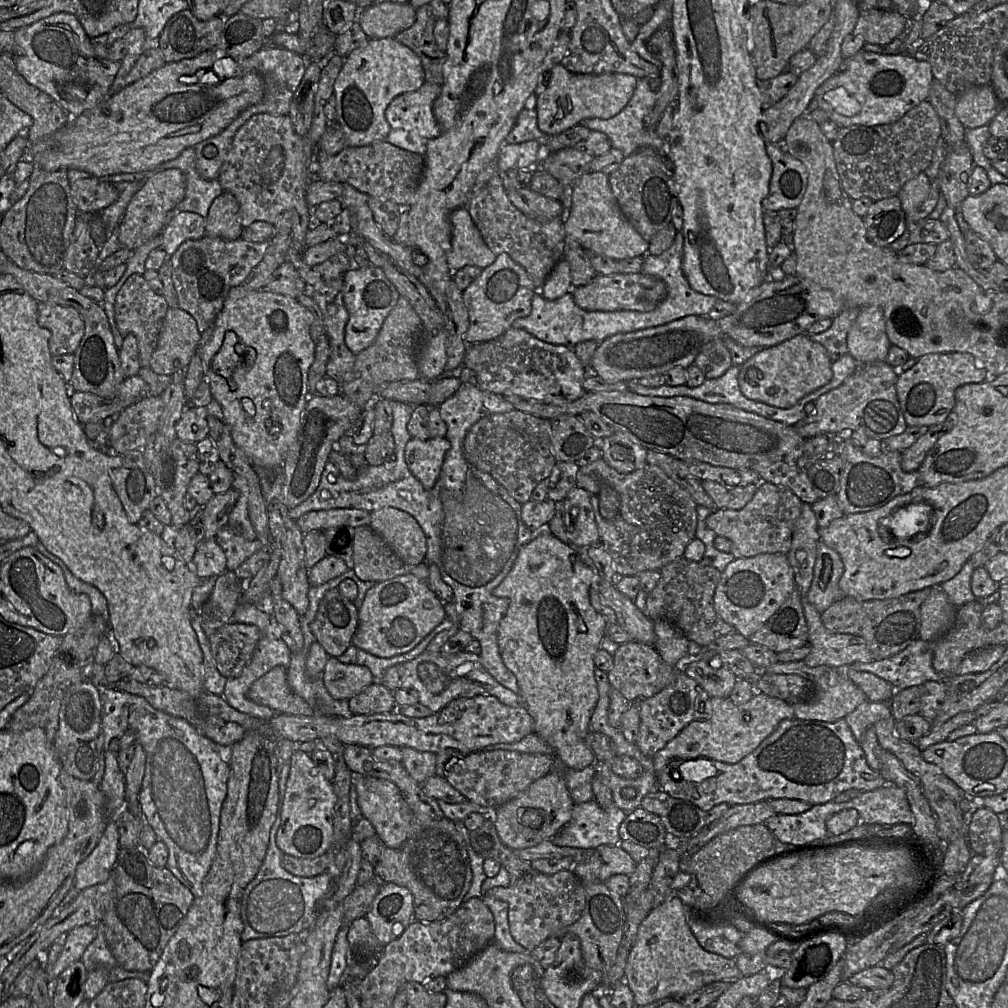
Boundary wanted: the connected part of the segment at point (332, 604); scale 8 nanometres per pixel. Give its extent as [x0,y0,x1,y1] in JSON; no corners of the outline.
[310,590,358,657]

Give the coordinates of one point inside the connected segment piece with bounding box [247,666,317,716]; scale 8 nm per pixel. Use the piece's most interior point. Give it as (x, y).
(272, 689)

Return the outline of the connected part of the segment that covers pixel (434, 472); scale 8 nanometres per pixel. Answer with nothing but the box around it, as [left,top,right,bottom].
[405,437,450,490]

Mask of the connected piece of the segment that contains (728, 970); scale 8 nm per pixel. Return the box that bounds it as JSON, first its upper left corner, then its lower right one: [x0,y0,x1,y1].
[623,892,741,1006]

